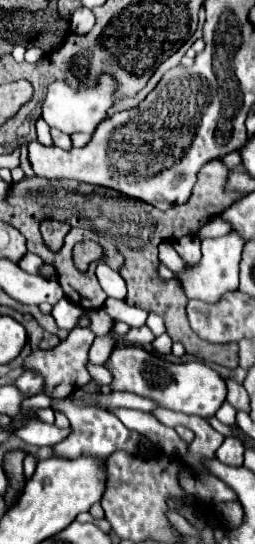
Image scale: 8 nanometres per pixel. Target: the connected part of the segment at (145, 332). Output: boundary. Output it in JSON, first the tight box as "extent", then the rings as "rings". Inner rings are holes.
{"extent":[115,326,155,346],"rings":[[[141,326],[141,328],[131,328],[127,334],[123,334],[123,336],[115,336],[117,340],[115,342],[119,342],[119,344],[141,344],[141,346],[145,346],[145,344],[149,344],[155,336],[153,336],[153,332],[147,328],[147,326]]]}

